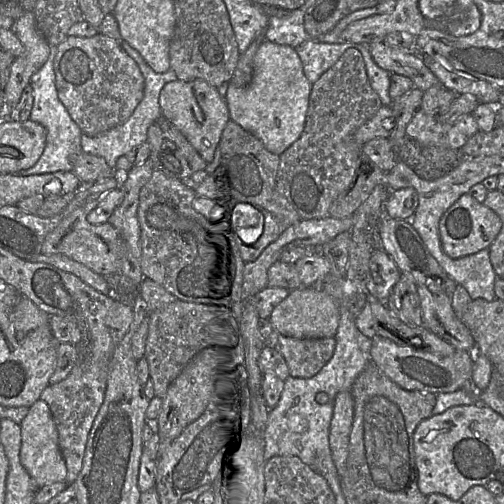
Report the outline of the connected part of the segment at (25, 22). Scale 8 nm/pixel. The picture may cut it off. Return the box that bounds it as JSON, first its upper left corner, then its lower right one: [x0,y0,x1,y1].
[4,11,50,110]

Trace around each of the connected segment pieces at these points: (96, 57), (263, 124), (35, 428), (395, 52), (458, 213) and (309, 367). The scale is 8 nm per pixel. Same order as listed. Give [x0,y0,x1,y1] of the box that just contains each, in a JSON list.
[[53,32,144,136],[225,40,311,156],[20,400,67,488],[366,42,439,92],[439,193,502,259],[264,331,336,378]]

